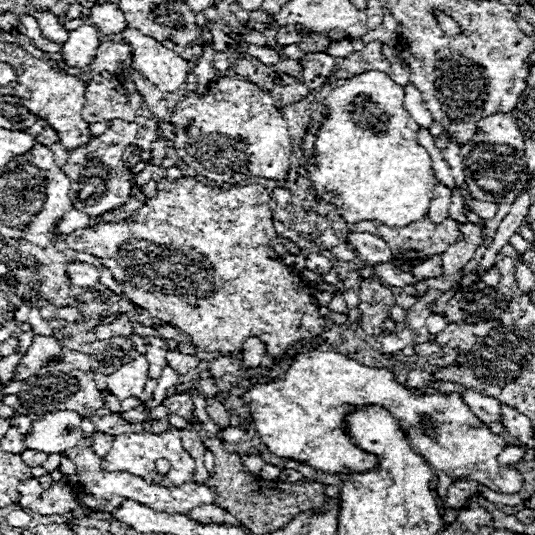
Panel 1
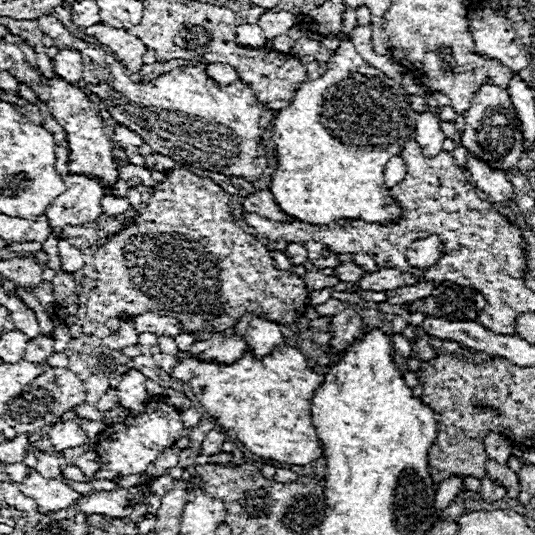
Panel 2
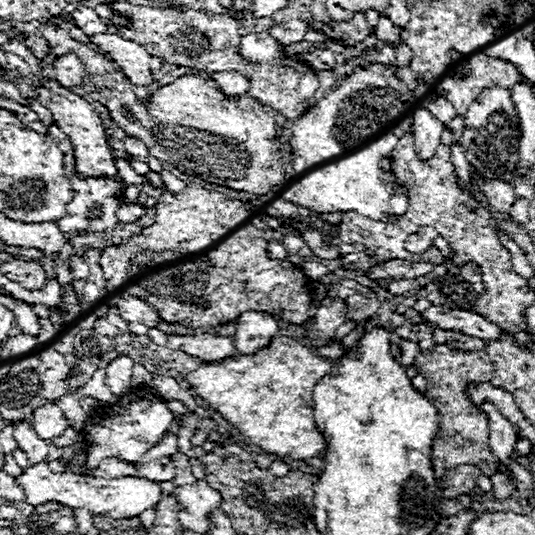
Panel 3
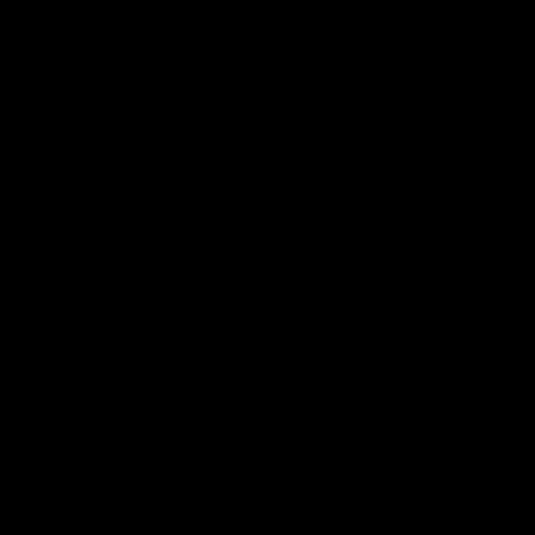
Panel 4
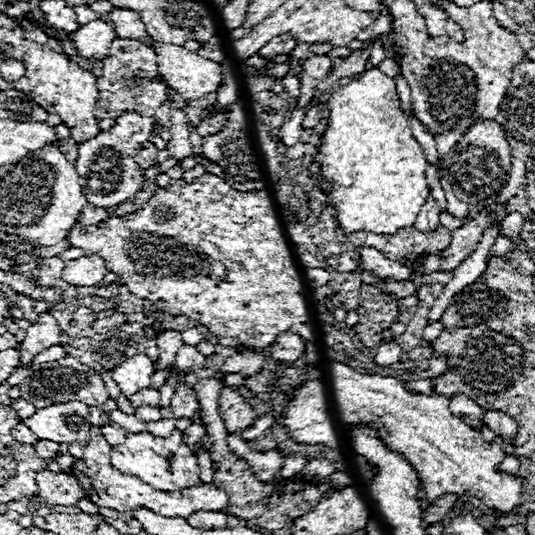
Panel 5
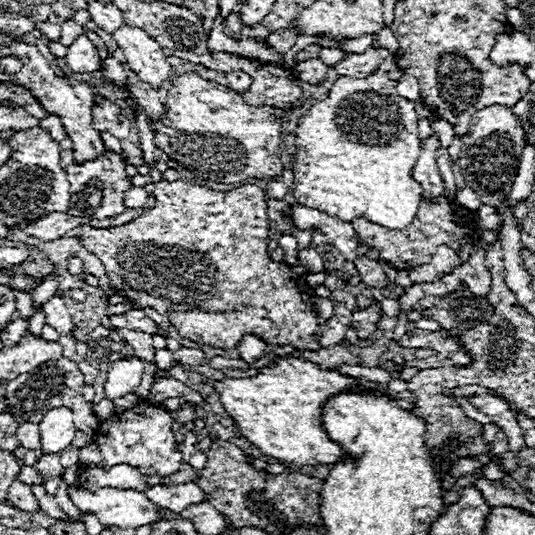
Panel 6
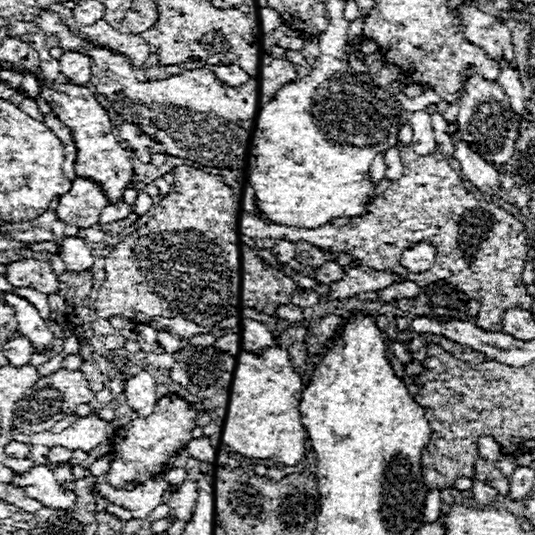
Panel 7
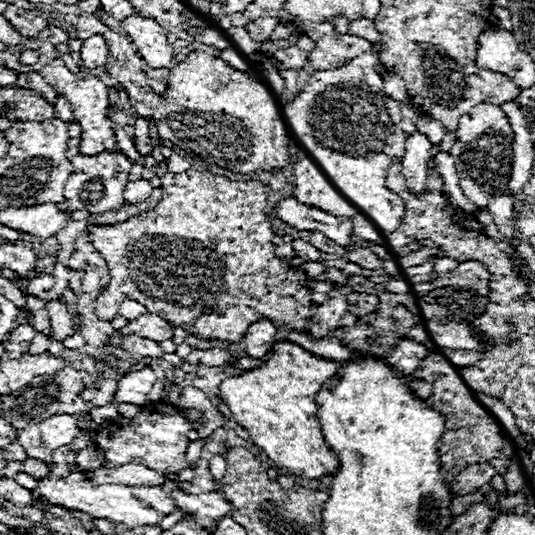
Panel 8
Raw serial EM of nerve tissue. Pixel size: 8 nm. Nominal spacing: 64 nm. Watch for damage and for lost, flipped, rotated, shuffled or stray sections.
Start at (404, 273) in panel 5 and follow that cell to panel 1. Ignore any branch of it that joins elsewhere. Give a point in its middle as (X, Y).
(371, 250)

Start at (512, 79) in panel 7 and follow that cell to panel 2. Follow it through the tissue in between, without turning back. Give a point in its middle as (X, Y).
(523, 100)

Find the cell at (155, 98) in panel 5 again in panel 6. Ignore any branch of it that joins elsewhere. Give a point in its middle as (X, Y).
(107, 118)

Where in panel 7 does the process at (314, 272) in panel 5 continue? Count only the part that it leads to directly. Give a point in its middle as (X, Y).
(285, 252)

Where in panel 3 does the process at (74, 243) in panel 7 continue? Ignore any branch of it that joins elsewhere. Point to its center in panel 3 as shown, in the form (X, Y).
(80, 270)

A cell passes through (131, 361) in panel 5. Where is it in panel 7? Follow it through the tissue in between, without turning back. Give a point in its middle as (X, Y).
(141, 394)

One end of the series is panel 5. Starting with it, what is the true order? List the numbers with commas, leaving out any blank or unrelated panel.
5, 1, 6, 8, 3, 2, 7

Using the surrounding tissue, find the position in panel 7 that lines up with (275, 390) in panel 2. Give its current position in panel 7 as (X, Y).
(266, 390)

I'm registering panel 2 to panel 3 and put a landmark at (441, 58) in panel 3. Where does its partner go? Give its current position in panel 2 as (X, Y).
(424, 44)

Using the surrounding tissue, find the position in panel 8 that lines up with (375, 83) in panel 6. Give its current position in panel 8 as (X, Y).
(357, 78)

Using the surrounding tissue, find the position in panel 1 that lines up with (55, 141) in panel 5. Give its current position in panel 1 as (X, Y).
(45, 146)

